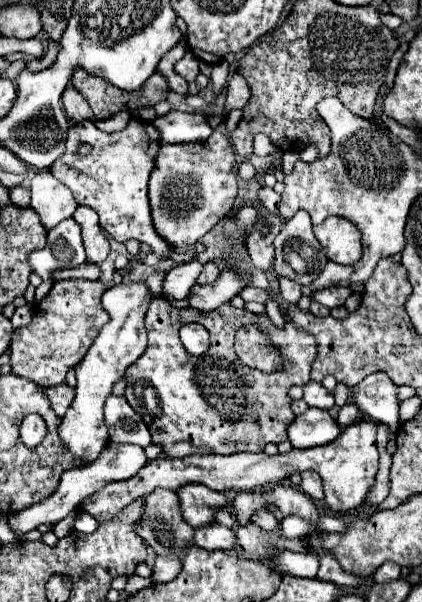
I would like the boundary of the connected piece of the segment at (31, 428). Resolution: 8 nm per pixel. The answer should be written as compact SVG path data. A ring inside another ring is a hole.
M30 413L24 417L22 425L20 425L20 439L26 447L34 449L46 435L46 423L40 415L36 413Z

